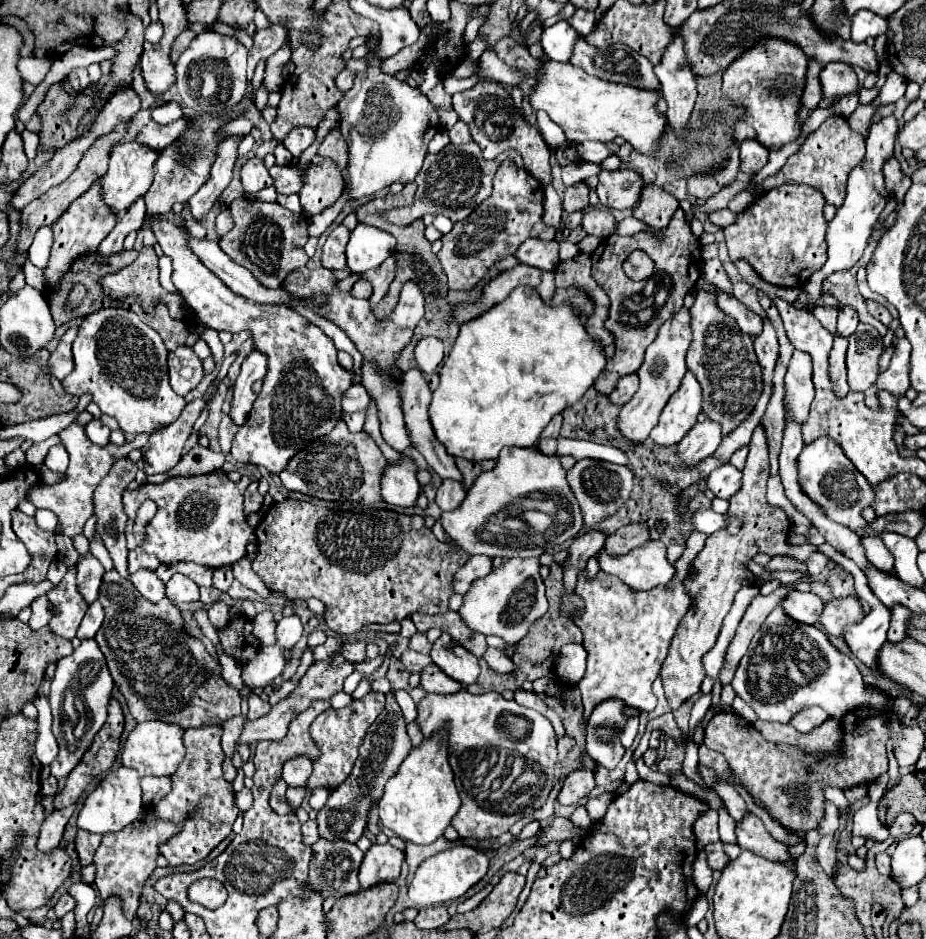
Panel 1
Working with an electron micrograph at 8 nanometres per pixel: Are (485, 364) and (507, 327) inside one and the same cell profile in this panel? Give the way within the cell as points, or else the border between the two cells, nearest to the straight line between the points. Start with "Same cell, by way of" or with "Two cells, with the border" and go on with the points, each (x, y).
Same cell, by way of (502, 346)

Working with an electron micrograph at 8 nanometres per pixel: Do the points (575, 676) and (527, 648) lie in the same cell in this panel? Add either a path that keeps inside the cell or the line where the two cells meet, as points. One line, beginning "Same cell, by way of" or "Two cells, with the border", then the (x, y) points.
Two cells, with the border (555, 670), (555, 662), (557, 656), (560, 654), (560, 649), (564, 645), (570, 643), (581, 644)

